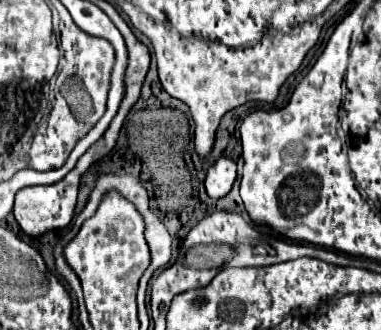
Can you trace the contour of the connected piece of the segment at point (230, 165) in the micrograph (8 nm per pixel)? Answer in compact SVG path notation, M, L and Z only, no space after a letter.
M221 157L213 167L209 167L207 171L207 179L205 179L205 189L207 195L211 199L221 199L225 197L237 177L237 165L235 161L231 161L229 157Z

